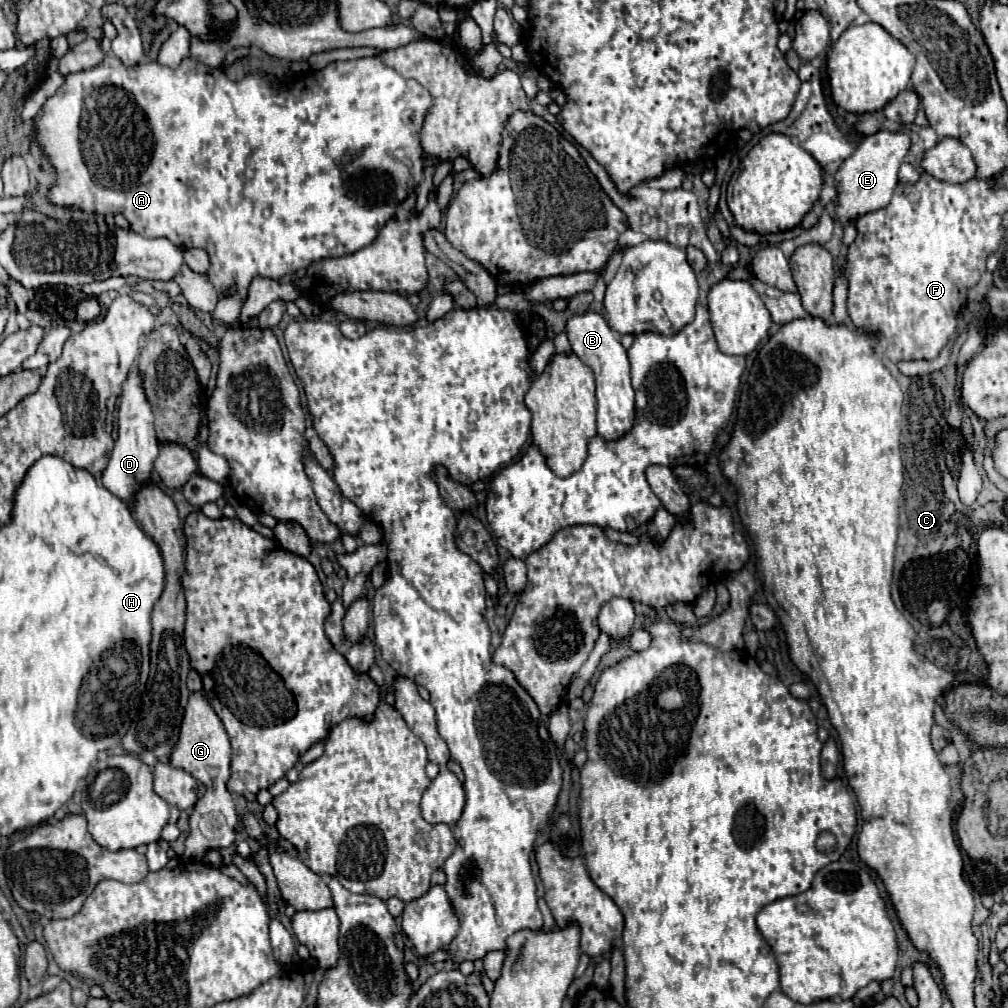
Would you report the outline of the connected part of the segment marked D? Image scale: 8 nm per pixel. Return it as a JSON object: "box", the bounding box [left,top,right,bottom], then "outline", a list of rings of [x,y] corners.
{"box":[102,372,158,502],"outline":[[[130,372],[122,384],[120,408],[118,408],[118,438],[114,440],[114,448],[108,454],[108,466],[102,472],[102,486],[106,486],[112,494],[122,498],[124,502],[132,502],[136,488],[148,478],[152,478],[152,464],[158,456],[158,438],[154,432],[154,412],[152,404],[146,398],[146,390],[142,384],[142,374]]]}

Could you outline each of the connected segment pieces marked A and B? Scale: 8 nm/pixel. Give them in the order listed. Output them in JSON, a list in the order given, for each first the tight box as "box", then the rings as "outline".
[{"box":[34,52,432,298],"outline":[[[108,52],[100,68],[66,76],[66,82],[56,90],[56,94],[44,102],[40,116],[34,120],[34,128],[36,142],[56,172],[56,182],[46,194],[50,204],[102,216],[114,216],[120,212],[130,222],[132,230],[140,236],[168,238],[178,248],[204,248],[210,256],[212,266],[208,276],[216,292],[222,296],[222,292],[234,284],[240,296],[246,298],[248,284],[256,276],[280,280],[282,276],[294,274],[300,268],[308,268],[312,262],[340,258],[372,244],[378,230],[396,216],[398,204],[404,202],[412,194],[412,188],[416,188],[420,182],[424,158],[418,132],[430,106],[432,96],[424,86],[420,86],[416,80],[402,78],[396,70],[384,66],[380,58],[332,62],[320,72],[302,78],[298,84],[294,84],[294,88],[274,88],[264,78],[254,74],[248,74],[240,82],[232,82],[220,68],[208,68],[194,58],[184,58],[178,68],[168,68],[158,62],[142,62],[136,68],[124,68],[124,64],[120,64],[120,60]]]},{"box":[566,312,636,440],"outline":[[[596,312],[572,316],[566,324],[566,334],[572,344],[572,352],[594,372],[596,400],[598,400],[598,436],[602,440],[620,440],[626,436],[636,420],[634,388],[630,384],[630,362],[618,334]]]}]

